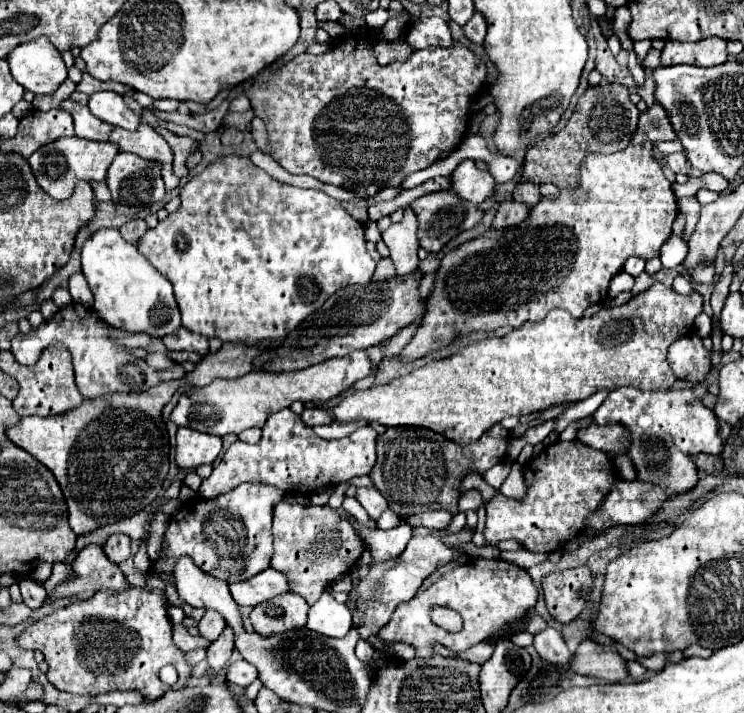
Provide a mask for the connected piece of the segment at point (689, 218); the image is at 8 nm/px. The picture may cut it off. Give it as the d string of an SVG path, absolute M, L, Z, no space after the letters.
M688 196L688 198L680 198L678 200L678 206L680 206L680 212L684 212L686 216L686 226L684 226L684 234L682 234L682 240L688 244L694 228L696 228L696 222L698 222L698 216L700 216L700 204L694 196Z

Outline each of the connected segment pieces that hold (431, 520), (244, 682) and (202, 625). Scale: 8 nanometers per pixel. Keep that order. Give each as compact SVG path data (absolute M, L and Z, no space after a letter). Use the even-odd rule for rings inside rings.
M432 510L432 512L424 512L422 518L414 516L406 522L410 526L424 526L424 528L430 528L430 530L444 530L452 522L452 514L448 510Z
M238 660L238 662L230 664L228 666L228 672L226 672L226 680L230 684L242 686L242 688L248 686L248 684L252 684L256 678L258 678L256 668L250 662L246 662L246 660Z
M206 610L198 622L198 632L206 640L216 640L224 628L226 628L226 622L222 622L222 616L216 610Z

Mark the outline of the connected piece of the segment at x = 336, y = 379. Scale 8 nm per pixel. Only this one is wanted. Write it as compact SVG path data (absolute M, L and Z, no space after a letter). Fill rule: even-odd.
M362 350L350 352L344 358L332 358L322 364L308 366L298 372L256 372L252 370L246 376L234 380L214 380L208 386L194 388L192 392L184 392L172 412L172 422L178 426L192 426L194 430L224 436L224 434L240 434L248 428L262 428L266 418L272 412L288 408L292 402L316 402L330 400L352 386L356 380L370 376L372 370L378 370L378 364L370 360L370 356Z

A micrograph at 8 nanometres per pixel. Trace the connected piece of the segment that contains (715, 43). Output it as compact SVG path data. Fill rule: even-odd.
M706 38L702 42L666 42L662 50L662 66L672 64L694 64L694 66L718 66L728 60L726 40Z

